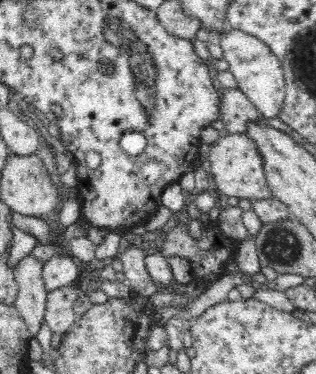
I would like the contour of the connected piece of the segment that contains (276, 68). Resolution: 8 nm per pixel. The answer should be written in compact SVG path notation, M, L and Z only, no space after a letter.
M229 27L220 33L216 42L222 49L225 61L229 63L230 71L238 85L237 89L250 99L264 118L277 116L286 94L286 83L281 60L273 50L258 37Z

